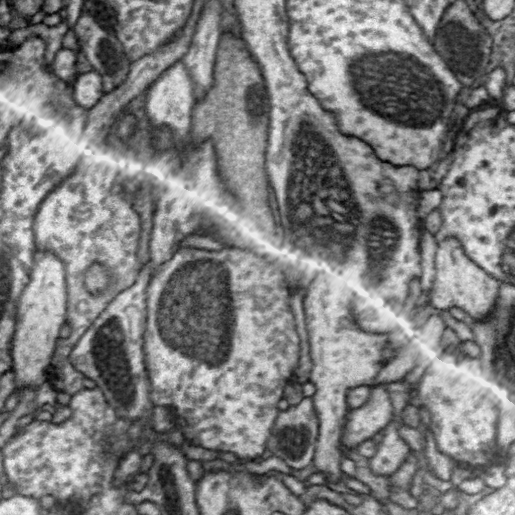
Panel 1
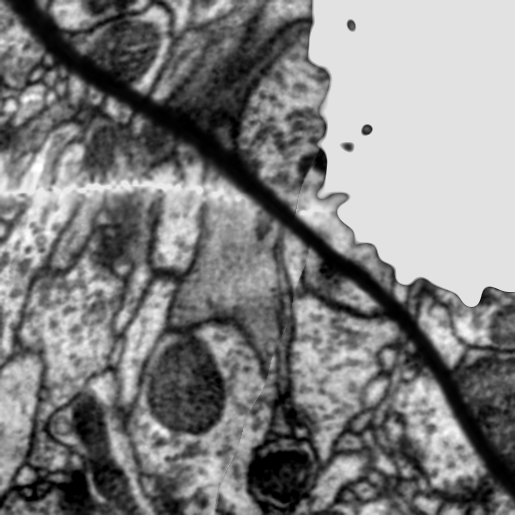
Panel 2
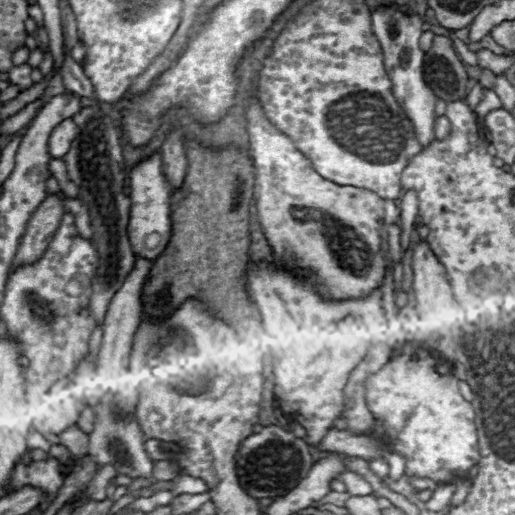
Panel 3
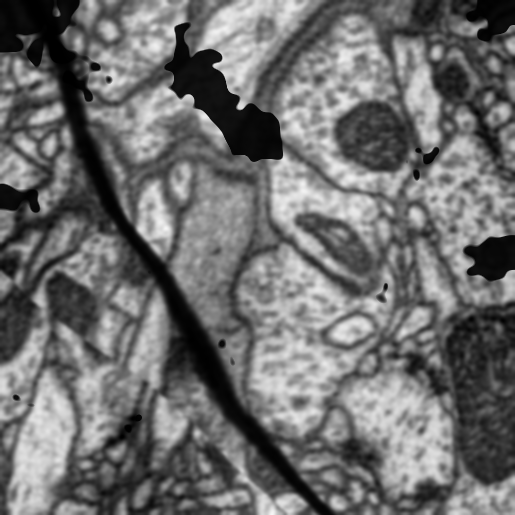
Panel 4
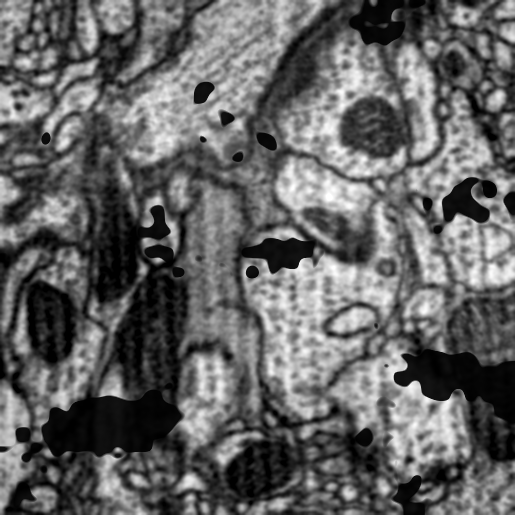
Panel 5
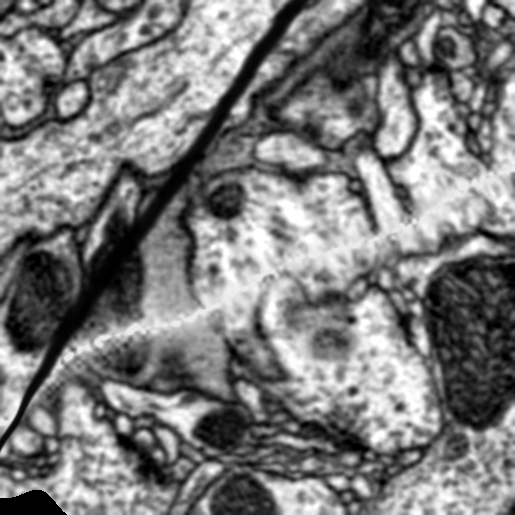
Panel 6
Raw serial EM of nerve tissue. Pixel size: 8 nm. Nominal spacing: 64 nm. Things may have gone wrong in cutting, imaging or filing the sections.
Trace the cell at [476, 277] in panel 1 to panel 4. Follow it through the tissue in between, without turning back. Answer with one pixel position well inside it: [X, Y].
[436, 288]

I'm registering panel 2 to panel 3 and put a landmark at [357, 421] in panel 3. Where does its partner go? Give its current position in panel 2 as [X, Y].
[369, 430]

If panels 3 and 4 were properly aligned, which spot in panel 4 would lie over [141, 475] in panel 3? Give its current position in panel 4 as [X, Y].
[187, 487]

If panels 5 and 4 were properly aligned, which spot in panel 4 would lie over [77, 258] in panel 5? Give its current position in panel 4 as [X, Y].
[102, 249]

